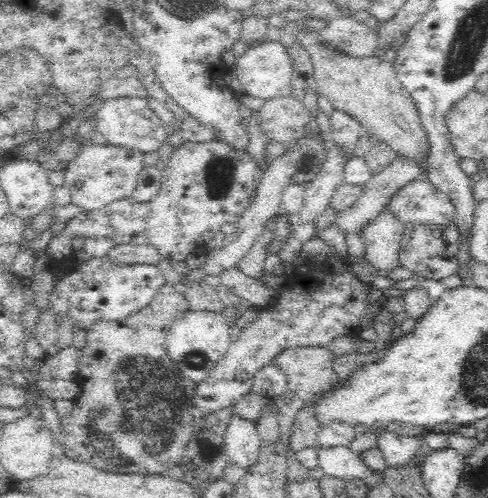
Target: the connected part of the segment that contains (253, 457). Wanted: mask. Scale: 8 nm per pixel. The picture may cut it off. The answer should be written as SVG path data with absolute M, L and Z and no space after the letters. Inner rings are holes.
M233 411L230 424L224 432L224 440L225 453L228 454L231 462L244 470L256 464L262 439L254 421Z

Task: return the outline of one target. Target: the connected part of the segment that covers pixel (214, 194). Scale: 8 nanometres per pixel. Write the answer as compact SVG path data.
M184 141L180 147L176 147L162 168L163 179L160 190L154 198L147 203L133 202L132 197L123 197L122 200L111 202L110 204L92 212L80 212L72 217L58 229L57 235L50 240L46 250L50 257L57 261L69 257L73 253L71 240L76 236L80 238L91 238L107 236L115 244L134 243L135 245L150 245L159 250L163 260L172 259L172 248L182 246L184 254L189 254L188 248L192 246L203 247L216 232L220 232L223 224L234 222L244 214L246 208L254 200L257 186L262 180L263 172L260 165L246 153L246 151L236 151L230 149L226 143L222 142L194 142Z

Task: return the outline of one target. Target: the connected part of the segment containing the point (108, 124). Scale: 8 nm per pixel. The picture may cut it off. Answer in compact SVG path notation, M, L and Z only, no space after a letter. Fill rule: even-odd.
M120 97L103 101L97 111L94 123L95 130L108 141L108 145L135 149L139 152L153 153L167 142L169 128L160 120L159 112L151 100L140 97Z

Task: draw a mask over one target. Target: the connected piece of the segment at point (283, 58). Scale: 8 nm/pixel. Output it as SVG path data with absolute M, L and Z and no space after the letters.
M264 39L260 44L254 44L236 59L232 70L236 73L236 78L246 94L254 98L264 98L269 101L276 97L290 97L293 94L292 59L286 46L279 41Z

